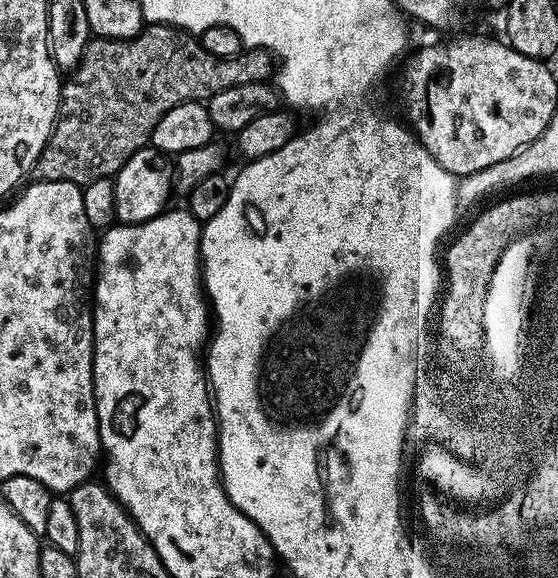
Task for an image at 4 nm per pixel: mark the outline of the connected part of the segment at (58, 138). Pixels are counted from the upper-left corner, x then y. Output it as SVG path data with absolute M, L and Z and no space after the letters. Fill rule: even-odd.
M164 25L142 26L140 33L133 39L90 38L81 62L64 80L61 110L49 135L49 144L37 158L36 178L42 183L71 181L84 185L93 179L116 176L118 169L152 140L159 117L175 109L177 103L206 101L213 94L231 89L232 86L264 83L274 71L274 60L267 51L245 49L236 59L220 59L204 51L196 38Z

